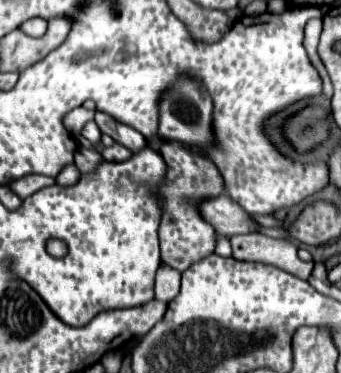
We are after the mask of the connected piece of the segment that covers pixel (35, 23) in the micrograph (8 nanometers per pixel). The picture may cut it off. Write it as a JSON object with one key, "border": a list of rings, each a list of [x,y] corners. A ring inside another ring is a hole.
{"border":[[[30,18],[30,20],[26,20],[20,28],[22,28],[28,36],[32,36],[32,38],[40,38],[40,36],[44,36],[44,32],[46,32],[46,20],[44,20],[44,18]]]}

